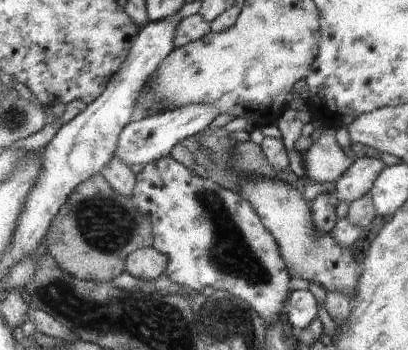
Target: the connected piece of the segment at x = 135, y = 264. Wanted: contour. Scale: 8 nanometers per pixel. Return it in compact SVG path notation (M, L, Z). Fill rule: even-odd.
M153 246L138 249L129 255L126 270L143 280L155 280L165 274L168 258Z

